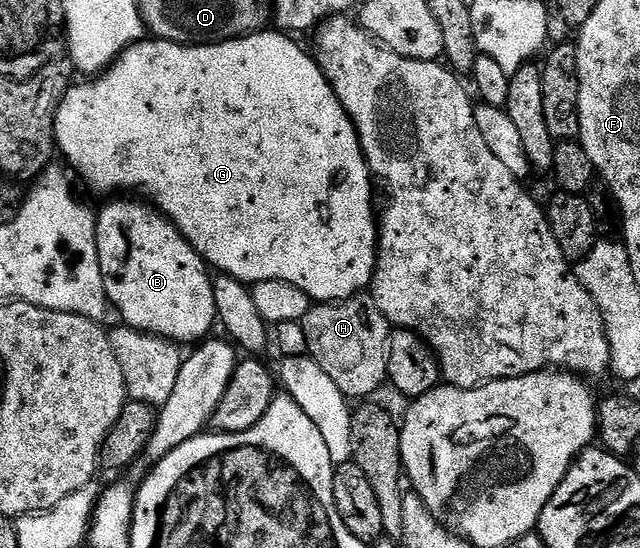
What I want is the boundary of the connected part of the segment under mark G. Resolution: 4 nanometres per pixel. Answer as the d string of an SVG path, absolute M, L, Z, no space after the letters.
M264 28L243 38L230 38L227 42L215 44L163 40L135 42L133 46L127 46L95 80L84 80L80 90L78 86L64 93L63 103L56 110L56 144L59 153L64 153L63 161L73 171L80 170L81 180L90 189L108 194L104 196L115 195L112 194L115 190L124 190L120 192L131 192L155 206L165 218L172 221L182 237L203 256L213 271L229 274L245 284L282 280L302 288L308 299L316 304L341 302L367 291L372 285L372 273L376 271L378 214L372 211L374 179L360 147L360 137L346 108L342 108L315 57L309 51L307 54L292 38L295 37Z

